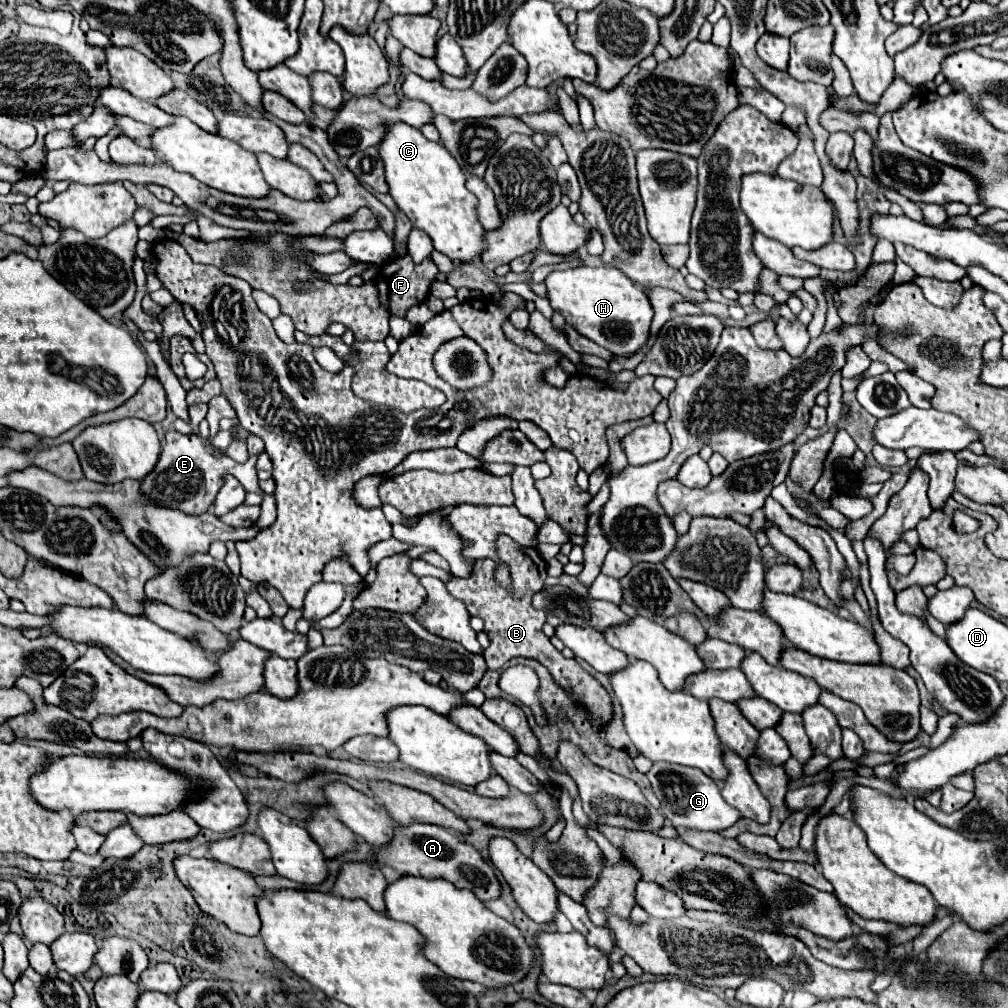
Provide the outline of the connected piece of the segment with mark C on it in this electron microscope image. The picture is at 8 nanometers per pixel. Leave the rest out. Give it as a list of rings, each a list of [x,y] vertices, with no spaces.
[[[388,123],[386,133],[382,141],[378,143],[378,153],[384,163],[384,173],[386,173],[386,183],[390,187],[390,195],[400,207],[400,211],[414,223],[414,227],[422,229],[434,243],[434,249],[448,255],[452,261],[470,261],[476,255],[484,251],[482,243],[482,233],[484,227],[478,223],[474,207],[476,207],[476,197],[466,189],[466,175],[462,173],[460,165],[456,159],[446,151],[442,143],[430,141],[422,135],[420,129],[414,129],[408,123]]]

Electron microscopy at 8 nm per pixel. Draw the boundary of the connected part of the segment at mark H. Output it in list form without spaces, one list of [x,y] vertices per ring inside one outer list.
[[[578,265],[566,271],[552,271],[544,283],[550,307],[580,335],[592,339],[614,355],[632,355],[646,343],[654,311],[646,293],[622,271],[606,265]]]

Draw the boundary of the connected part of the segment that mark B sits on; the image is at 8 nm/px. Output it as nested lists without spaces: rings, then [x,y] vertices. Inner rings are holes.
[[[498,535],[496,555],[498,555],[500,561],[510,565],[510,573],[512,573],[512,579],[514,579],[512,591],[500,587],[492,579],[492,573],[494,573],[494,567],[496,567],[496,563],[492,559],[478,559],[474,573],[468,579],[456,579],[456,575],[452,575],[446,581],[446,589],[450,591],[450,595],[460,599],[466,605],[466,611],[470,615],[480,617],[484,621],[484,631],[490,639],[488,649],[484,649],[484,659],[486,659],[488,669],[502,669],[502,665],[512,657],[538,659],[552,673],[554,681],[558,685],[562,685],[564,689],[568,689],[572,695],[578,695],[584,701],[584,705],[590,709],[594,721],[600,727],[604,727],[612,717],[612,703],[610,703],[606,689],[588,671],[584,671],[578,665],[576,659],[564,659],[562,653],[552,647],[550,639],[542,633],[546,613],[536,611],[530,603],[532,595],[544,587],[546,561],[542,559],[542,555],[536,549],[520,547],[518,543],[514,543],[506,535]]]

